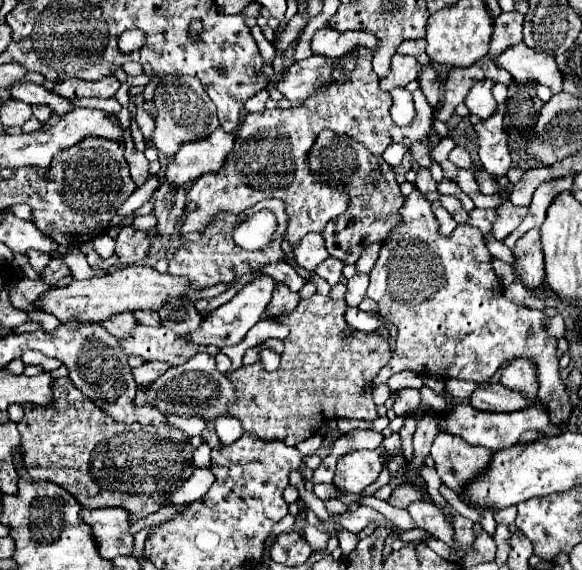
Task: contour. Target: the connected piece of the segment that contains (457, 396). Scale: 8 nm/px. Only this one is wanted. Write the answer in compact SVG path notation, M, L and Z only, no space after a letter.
M456 378L445 380L445 391L452 396L452 399L455 402L466 401L478 386L483 386L483 384Z

